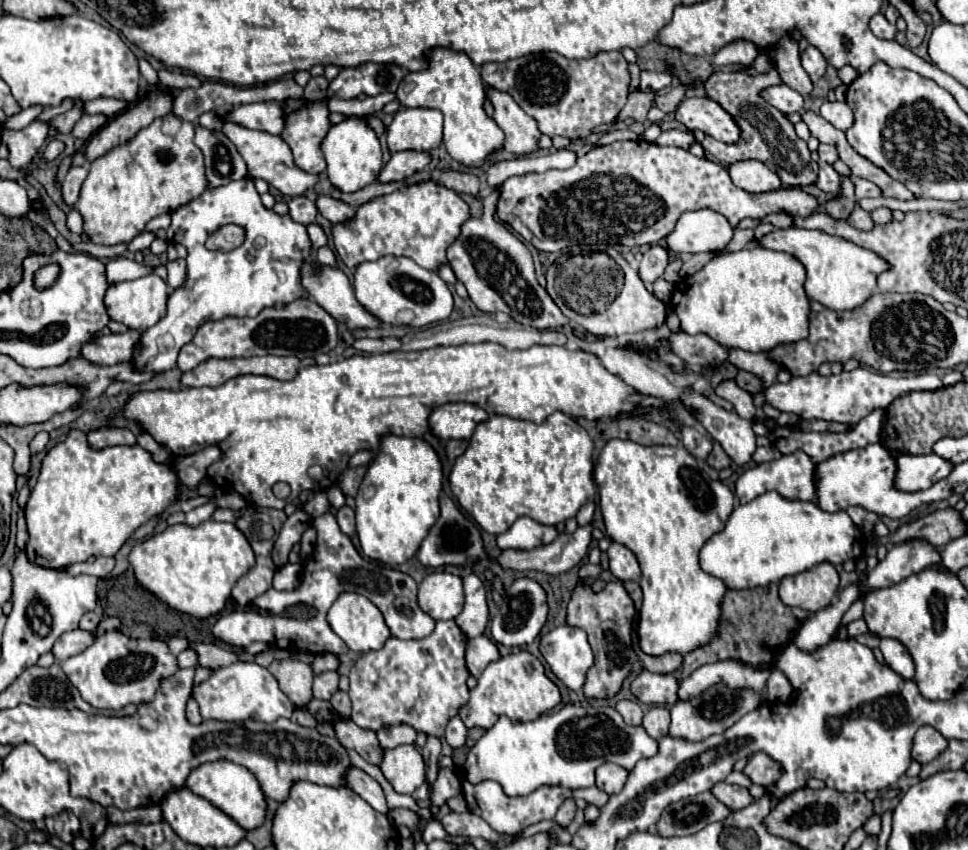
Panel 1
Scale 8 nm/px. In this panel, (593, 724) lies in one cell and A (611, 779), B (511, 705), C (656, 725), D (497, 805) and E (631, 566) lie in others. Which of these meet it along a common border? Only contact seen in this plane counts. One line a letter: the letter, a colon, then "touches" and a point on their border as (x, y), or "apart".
A: touches (610, 762)
B: touches (522, 721)
C: touches (648, 733)
D: touches (515, 795)
E: apart

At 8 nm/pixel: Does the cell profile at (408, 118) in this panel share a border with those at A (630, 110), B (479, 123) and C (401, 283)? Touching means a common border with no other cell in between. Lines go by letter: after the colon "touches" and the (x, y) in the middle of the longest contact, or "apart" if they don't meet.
A: apart
B: touches (430, 108)
C: apart

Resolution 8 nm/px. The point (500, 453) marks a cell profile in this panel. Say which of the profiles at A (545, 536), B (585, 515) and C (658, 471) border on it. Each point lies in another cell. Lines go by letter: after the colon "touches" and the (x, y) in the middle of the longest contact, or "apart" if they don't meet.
A: touches (531, 519)
B: touches (584, 504)
C: touches (594, 479)

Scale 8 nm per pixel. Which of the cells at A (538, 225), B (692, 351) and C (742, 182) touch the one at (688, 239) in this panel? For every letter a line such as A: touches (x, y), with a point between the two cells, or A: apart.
A: touches (700, 209)
B: apart
C: apart

